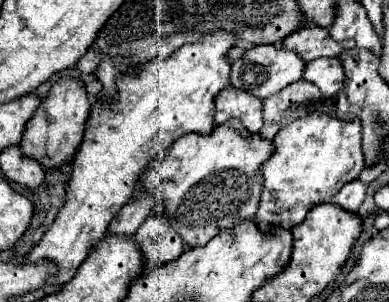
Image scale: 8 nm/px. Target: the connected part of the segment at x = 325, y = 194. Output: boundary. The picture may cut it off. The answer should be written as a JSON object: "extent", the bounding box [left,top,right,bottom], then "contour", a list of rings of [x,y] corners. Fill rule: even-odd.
{"extent":[254,112,364,234],"contour":[[[312,112],[306,118],[284,126],[272,144],[276,150],[260,168],[264,190],[254,214],[254,222],[264,234],[270,234],[274,228],[290,230],[302,224],[310,208],[330,202],[332,196],[344,184],[356,180],[364,168],[360,120],[344,124],[342,120],[336,120],[336,116]]]}

